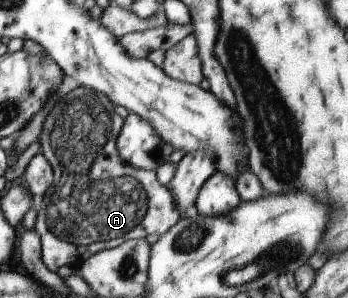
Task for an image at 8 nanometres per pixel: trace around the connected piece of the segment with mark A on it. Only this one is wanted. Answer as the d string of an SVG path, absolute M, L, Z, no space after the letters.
M82 86L72 90L72 92L68 92L68 94L64 95L57 104L58 105L52 110L50 116L48 116L48 120L43 124L38 140L42 148L41 154L49 161L50 167L53 171L53 182L50 189L37 202L38 216L34 228L35 232L41 239L41 260L46 268L54 273L65 265L79 269L85 259L88 259L98 251L115 248L121 243L131 239L145 238L148 234L157 234L159 236L164 235L167 230L174 226L174 224L176 224L181 218L177 203L175 202L173 193L169 190L168 186L163 186L158 182L156 171L136 169L129 163L124 163L121 160L120 154L117 150L117 139L119 131L123 126L123 118L116 114L116 106L100 97L93 89L88 89L87 87Z

